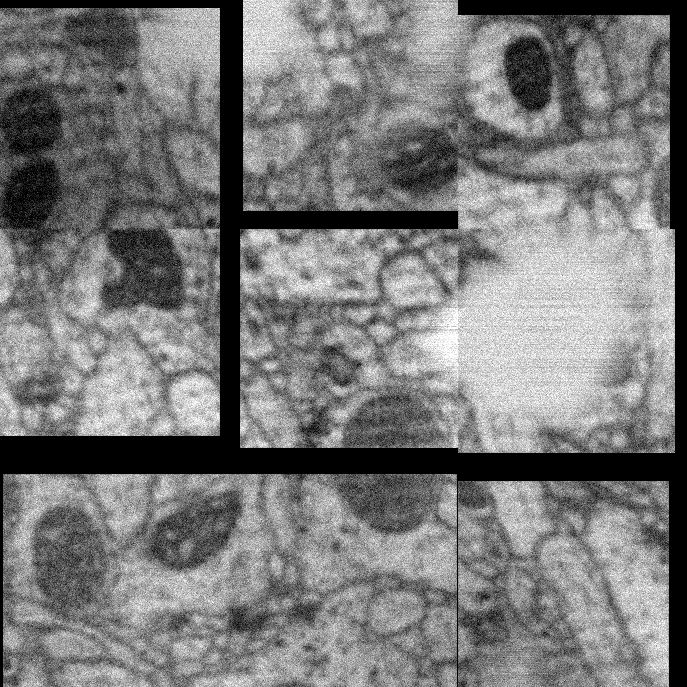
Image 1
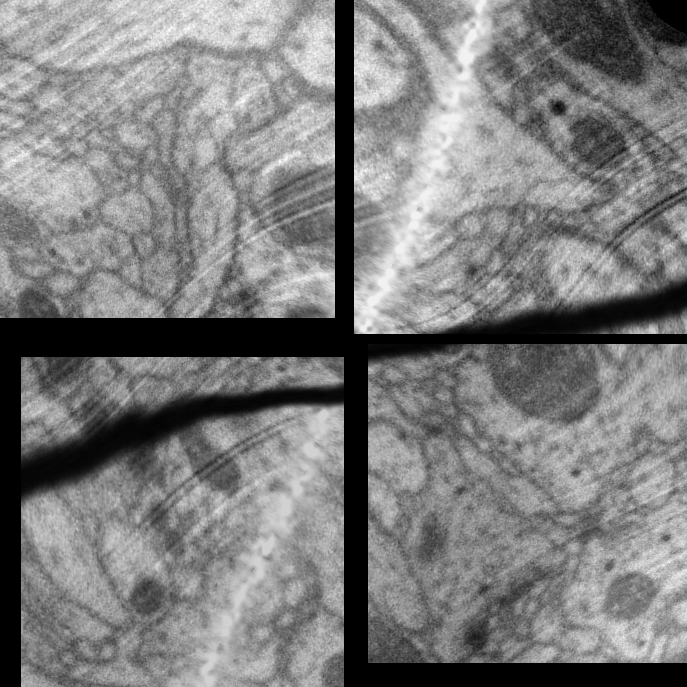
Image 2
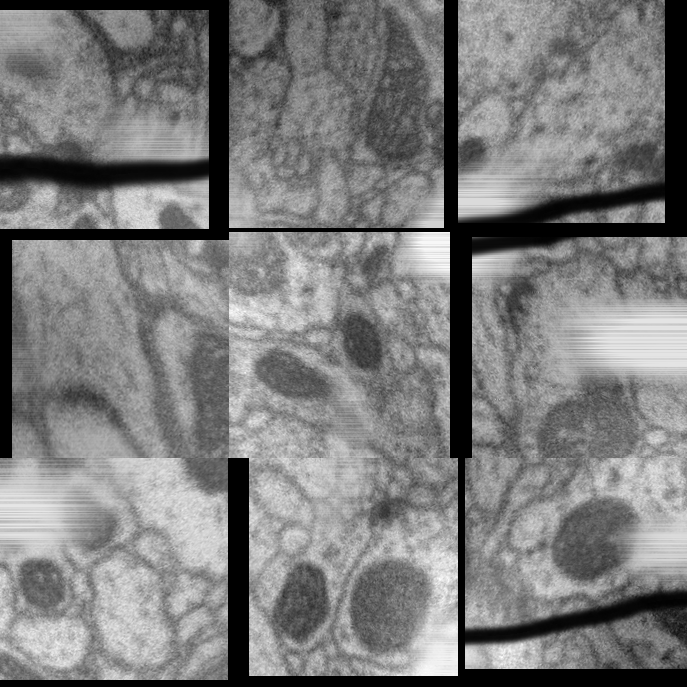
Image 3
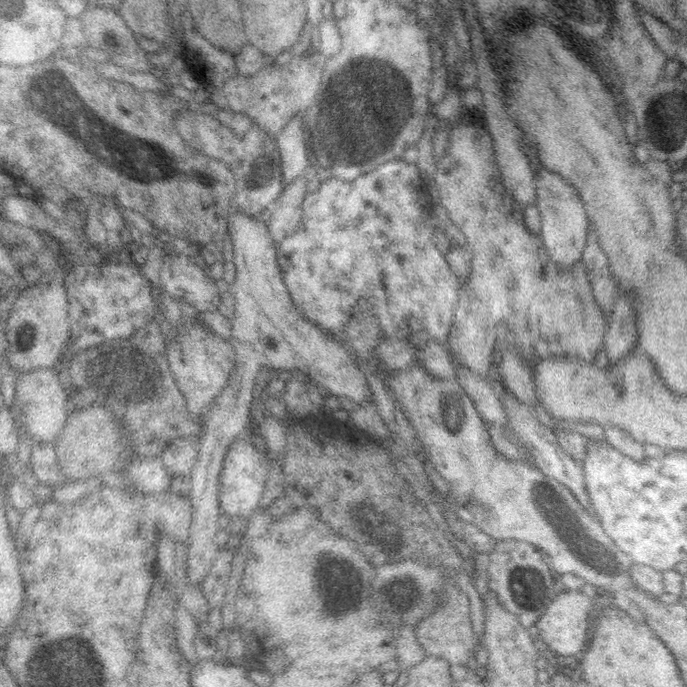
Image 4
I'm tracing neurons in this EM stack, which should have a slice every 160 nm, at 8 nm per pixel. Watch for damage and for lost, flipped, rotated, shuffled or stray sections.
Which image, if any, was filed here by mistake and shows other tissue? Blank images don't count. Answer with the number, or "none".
none

